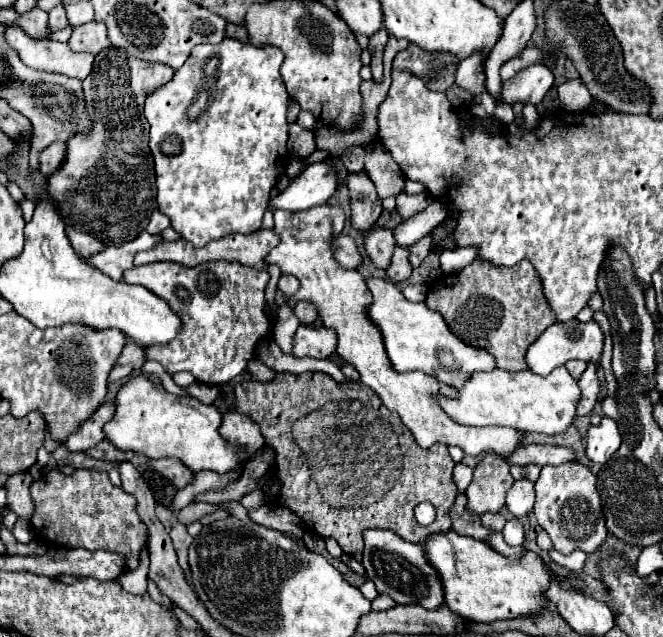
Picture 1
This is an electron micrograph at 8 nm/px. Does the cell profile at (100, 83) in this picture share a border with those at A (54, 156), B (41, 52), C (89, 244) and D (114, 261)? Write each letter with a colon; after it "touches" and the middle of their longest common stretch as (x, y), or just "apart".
A: touches (63, 161)
B: touches (91, 69)
C: touches (87, 234)
D: touches (127, 241)

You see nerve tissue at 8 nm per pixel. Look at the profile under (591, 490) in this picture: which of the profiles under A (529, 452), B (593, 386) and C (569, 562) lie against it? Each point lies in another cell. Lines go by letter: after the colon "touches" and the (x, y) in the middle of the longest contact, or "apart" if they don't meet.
A: touches (560, 464)
B: apart
C: touches (569, 553)

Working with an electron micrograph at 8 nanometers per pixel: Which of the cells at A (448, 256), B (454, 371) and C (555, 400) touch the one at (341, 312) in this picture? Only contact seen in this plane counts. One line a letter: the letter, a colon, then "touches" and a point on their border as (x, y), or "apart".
A: apart
B: touches (386, 350)
C: touches (468, 424)

